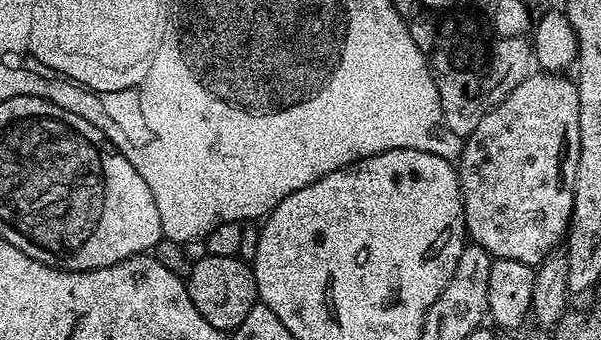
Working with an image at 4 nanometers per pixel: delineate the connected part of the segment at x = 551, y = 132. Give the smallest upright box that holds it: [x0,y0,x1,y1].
[457,73,581,268]

